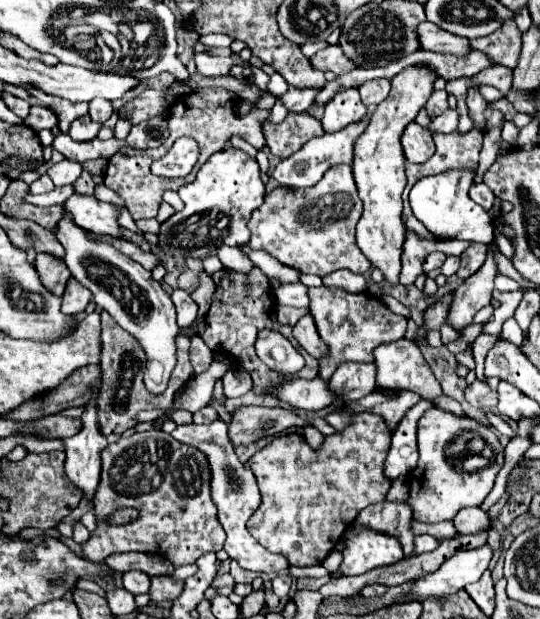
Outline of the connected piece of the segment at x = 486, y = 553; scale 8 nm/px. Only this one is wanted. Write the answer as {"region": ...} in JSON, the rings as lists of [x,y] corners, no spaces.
{"region":[[[488,544],[468,550],[468,552],[458,552],[436,574],[428,574],[424,578],[418,578],[412,588],[412,598],[422,602],[424,598],[432,596],[448,596],[456,594],[456,590],[464,588],[470,582],[480,580],[484,570],[488,570],[488,564],[492,560],[494,552]]]}

